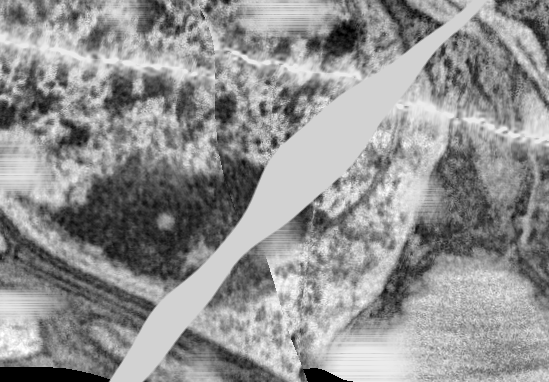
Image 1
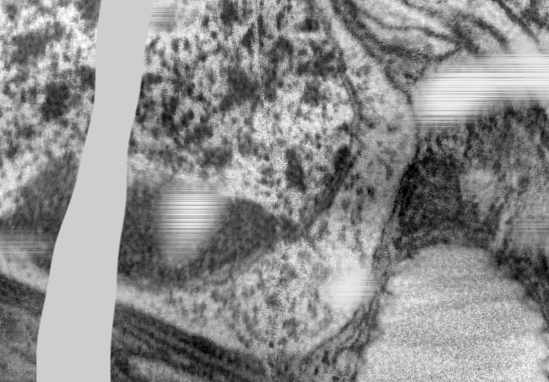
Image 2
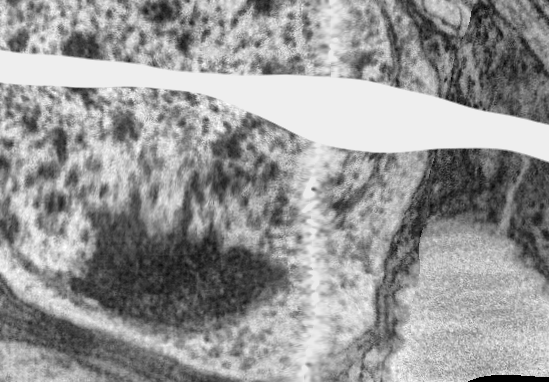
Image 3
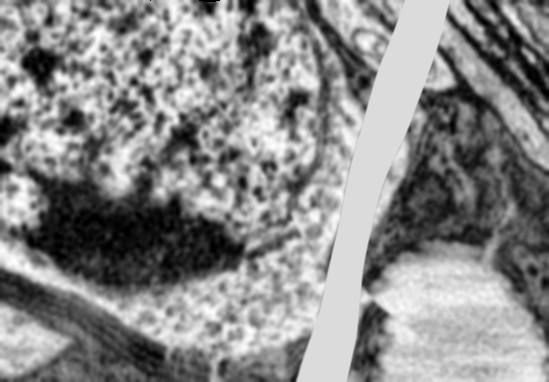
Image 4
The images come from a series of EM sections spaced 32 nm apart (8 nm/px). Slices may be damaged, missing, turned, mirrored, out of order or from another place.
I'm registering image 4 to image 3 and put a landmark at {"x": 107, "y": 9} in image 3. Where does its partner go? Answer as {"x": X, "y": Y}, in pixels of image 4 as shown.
{"x": 69, "y": 23}

